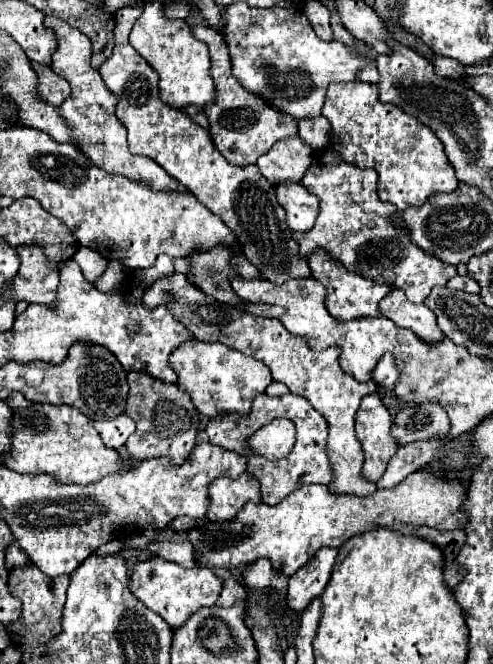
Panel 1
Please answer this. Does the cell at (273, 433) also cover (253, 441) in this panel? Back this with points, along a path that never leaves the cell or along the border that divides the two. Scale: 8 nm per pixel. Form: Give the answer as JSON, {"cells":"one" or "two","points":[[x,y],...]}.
{"cells":"one","points":[[263,437]]}

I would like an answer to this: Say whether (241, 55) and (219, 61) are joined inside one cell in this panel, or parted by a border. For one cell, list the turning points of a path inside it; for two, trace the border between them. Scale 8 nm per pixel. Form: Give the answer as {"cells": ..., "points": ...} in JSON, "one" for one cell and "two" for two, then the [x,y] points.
{"cells":"two","points":[[221,31],[226,44],[228,44],[233,75],[248,92],[256,94],[256,96],[267,101],[269,105],[272,105]]}

